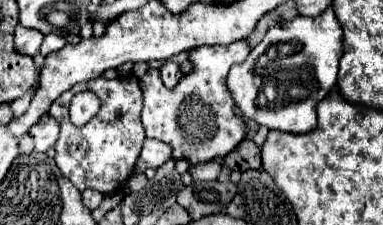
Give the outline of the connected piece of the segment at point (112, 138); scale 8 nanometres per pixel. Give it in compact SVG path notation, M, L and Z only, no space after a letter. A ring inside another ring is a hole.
M135 75L117 79L99 77L89 83L77 83L51 105L49 115L59 121L60 127L59 138L54 146L56 152L54 160L61 173L79 191L97 189L107 195L117 191L131 177L131 169L139 159L145 141L145 131L139 117L141 107L143 107L143 93L139 87L139 79ZM79 91L93 91L101 99L101 111L85 127L75 127L69 117L71 97Z

